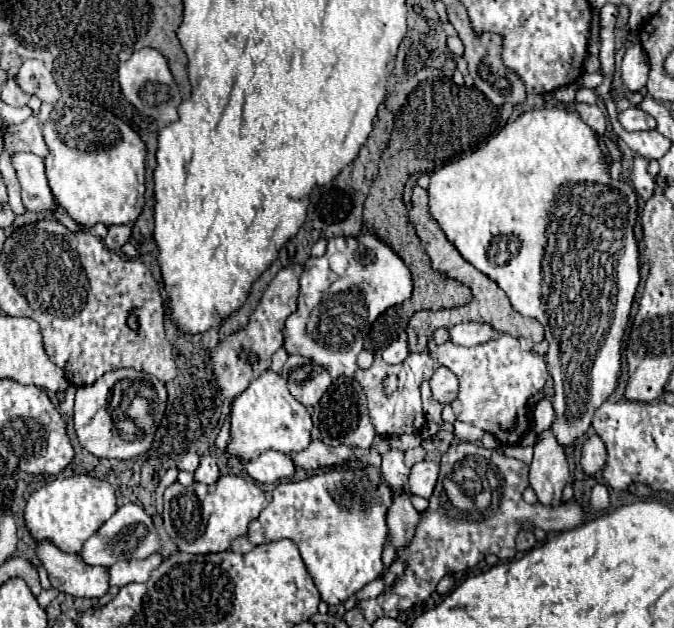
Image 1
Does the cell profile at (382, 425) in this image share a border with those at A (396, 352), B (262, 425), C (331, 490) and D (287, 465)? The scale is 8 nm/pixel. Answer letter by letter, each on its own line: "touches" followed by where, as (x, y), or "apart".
A: touches (390, 363)
B: apart
C: apart
D: apart

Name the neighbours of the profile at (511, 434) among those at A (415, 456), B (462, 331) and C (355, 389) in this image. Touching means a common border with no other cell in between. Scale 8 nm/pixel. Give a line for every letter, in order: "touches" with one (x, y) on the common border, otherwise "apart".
A: apart
B: touches (473, 344)
C: apart

